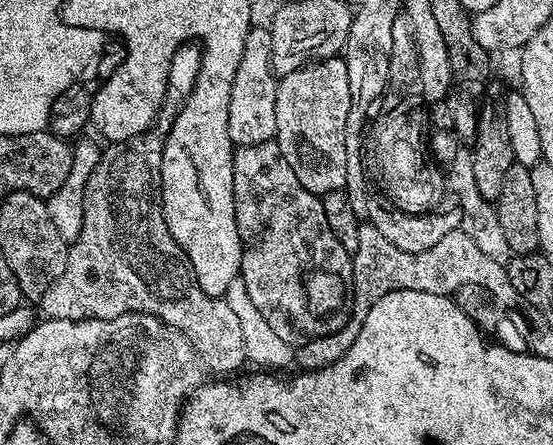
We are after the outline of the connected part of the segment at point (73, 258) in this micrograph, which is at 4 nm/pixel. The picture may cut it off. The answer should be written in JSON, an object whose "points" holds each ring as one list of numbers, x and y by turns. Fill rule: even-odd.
{"points":[[190,42,182,44,175,50,175,54,171,58,171,66,167,74,167,86,165,87,165,101,161,104,161,109,157,111,157,118,153,121,152,128,148,132,142,132,140,136,128,142,113,142,108,145,101,153,102,161,97,172,93,173,93,180,89,184,88,200,85,209,86,219,82,222,82,230,78,234,77,239,72,241,69,249,69,257,67,258,67,266,65,273,56,280,51,287,41,295,39,307,45,311,44,315,51,320,106,320,107,318,115,318,122,316,128,312,142,312,148,316,159,318,164,324,175,326,175,330,182,332,191,342,191,346,197,351,197,358,201,361,206,369,209,368,213,374,233,374,238,370,236,368,246,367,247,361,245,351,243,350,243,329,239,327,239,317,231,310,231,306,227,306,227,302,220,296,209,296,199,286,199,282,193,273,191,262,187,258,187,254,179,246,179,242,175,242,175,238,171,234,171,230,165,221,165,211,161,209,161,155,165,152,165,137,169,134,169,128,177,122,177,115,181,113,182,106,189,99,191,90,195,86,195,82,199,78,199,66,201,65,201,50,196,43]]}

